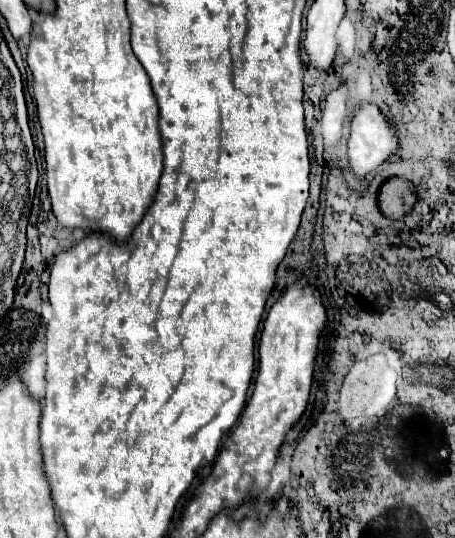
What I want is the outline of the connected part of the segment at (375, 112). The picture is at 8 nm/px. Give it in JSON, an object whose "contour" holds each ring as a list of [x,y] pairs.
{"contour":[[[366,104],[358,110],[354,110],[350,126],[352,126],[352,130],[350,130],[350,138],[348,138],[348,166],[358,180],[364,180],[368,172],[376,170],[394,152],[398,152],[398,136],[396,136],[392,122],[388,122],[388,118],[382,114],[382,110],[376,104]]]}

